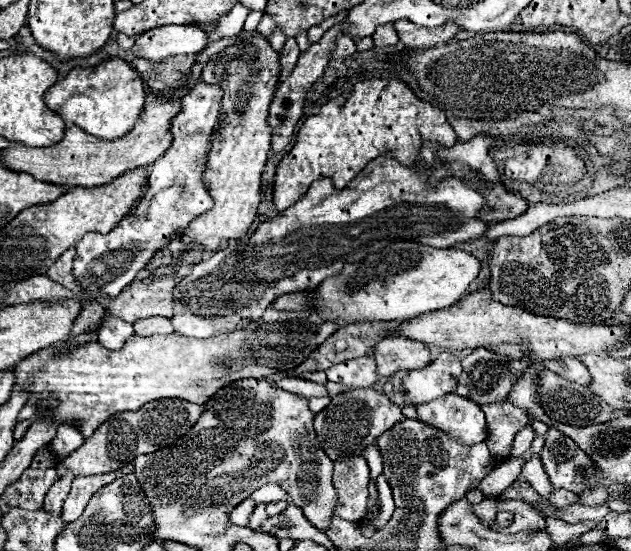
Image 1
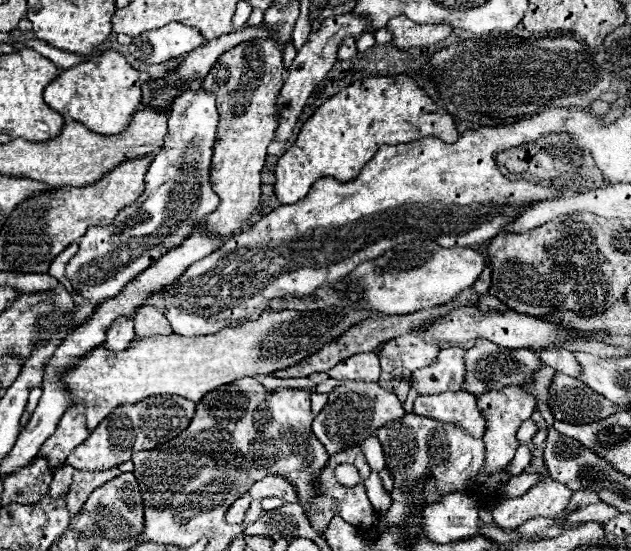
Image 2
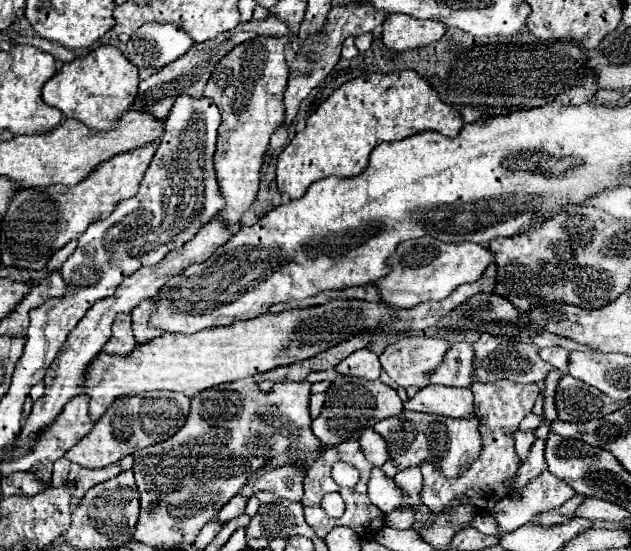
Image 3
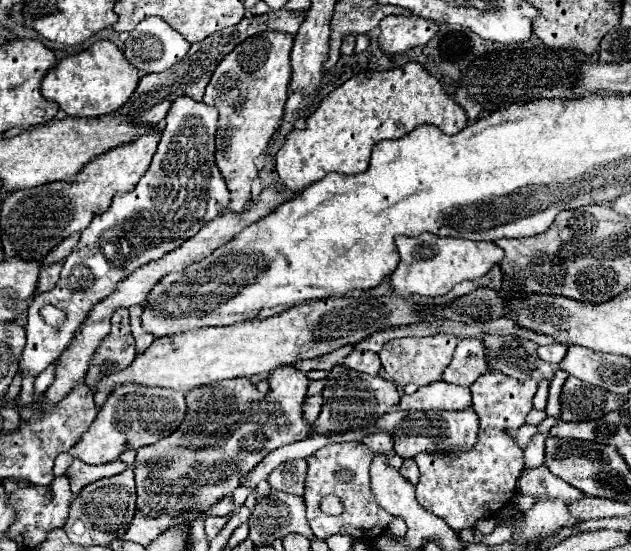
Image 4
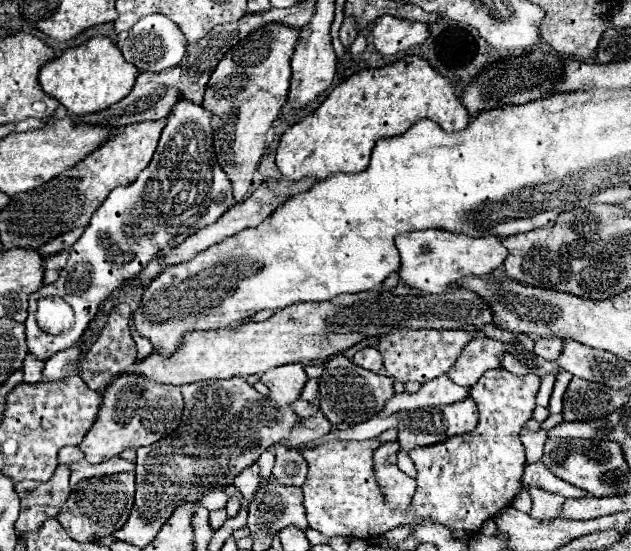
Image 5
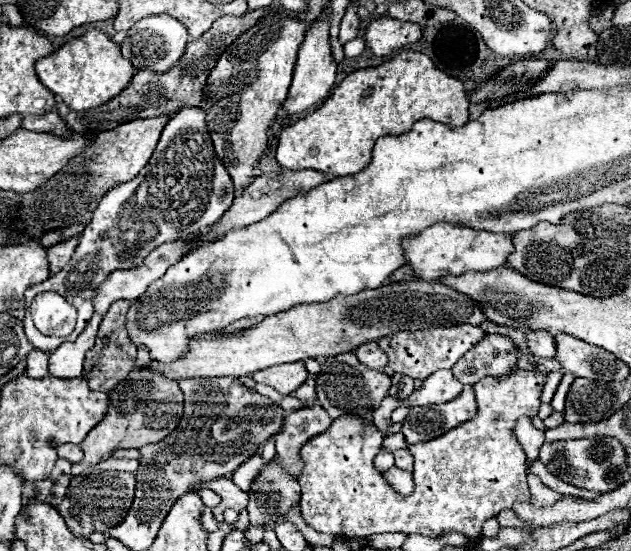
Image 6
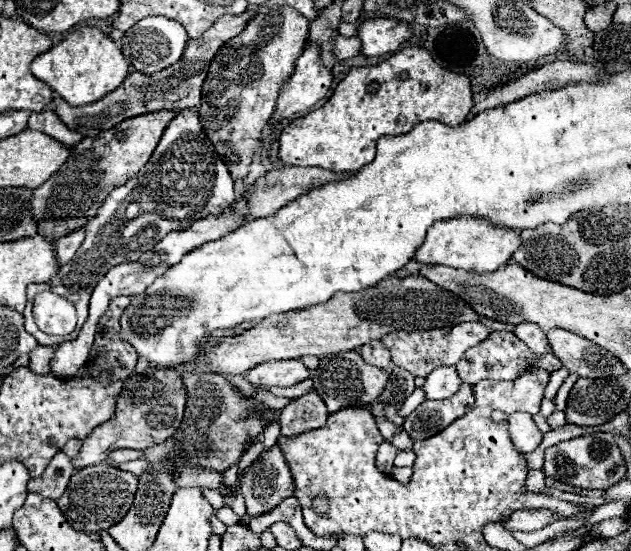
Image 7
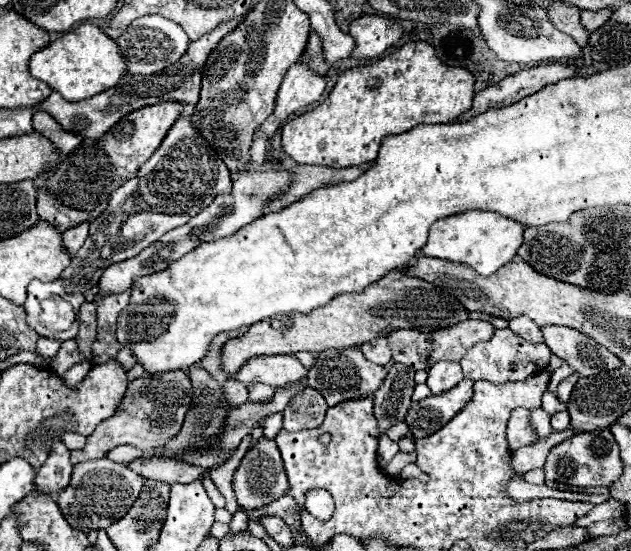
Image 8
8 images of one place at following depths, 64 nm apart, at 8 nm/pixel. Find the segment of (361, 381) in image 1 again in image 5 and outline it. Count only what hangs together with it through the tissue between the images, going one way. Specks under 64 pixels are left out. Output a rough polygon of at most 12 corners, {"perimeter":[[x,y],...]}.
{"perimeter":[[362,348],[352,362],[366,370],[382,368],[382,354],[376,348]]}

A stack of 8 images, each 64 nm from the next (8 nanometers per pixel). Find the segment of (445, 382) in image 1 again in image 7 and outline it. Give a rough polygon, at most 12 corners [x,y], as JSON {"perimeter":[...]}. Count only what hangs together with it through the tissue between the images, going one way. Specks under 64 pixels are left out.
{"perimeter":[[492,332],[456,364],[468,384],[514,380],[542,358],[512,332]]}

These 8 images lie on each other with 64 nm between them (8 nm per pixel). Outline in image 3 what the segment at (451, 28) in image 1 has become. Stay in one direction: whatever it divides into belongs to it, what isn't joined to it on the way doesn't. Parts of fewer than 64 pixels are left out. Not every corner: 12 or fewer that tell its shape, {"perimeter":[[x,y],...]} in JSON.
{"perimeter":[[392,14],[382,42],[404,52],[440,40],[442,22]]}

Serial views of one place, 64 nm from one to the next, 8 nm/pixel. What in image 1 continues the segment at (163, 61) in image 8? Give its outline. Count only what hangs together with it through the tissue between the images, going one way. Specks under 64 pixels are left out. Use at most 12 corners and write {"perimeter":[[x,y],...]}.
{"perimeter":[[162,26],[136,38],[132,54],[150,62],[198,54],[198,26]]}

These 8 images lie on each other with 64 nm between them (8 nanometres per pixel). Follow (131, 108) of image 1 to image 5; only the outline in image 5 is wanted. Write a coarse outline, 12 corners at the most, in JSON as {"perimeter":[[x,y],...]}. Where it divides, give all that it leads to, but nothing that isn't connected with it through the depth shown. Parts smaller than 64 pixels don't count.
{"perimeter":[[106,36],[66,48],[40,86],[70,114],[122,100],[138,76]]}

